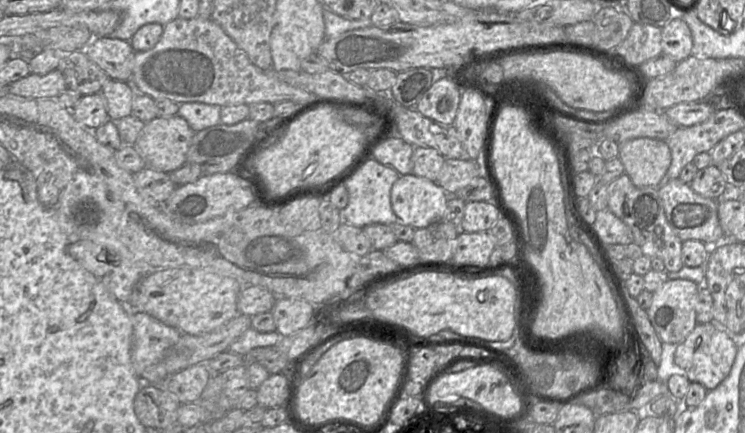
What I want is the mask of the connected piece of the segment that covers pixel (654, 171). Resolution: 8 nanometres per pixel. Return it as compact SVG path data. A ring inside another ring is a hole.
M635 138L619 144L618 157L634 185L658 188L672 158L667 143L653 138Z

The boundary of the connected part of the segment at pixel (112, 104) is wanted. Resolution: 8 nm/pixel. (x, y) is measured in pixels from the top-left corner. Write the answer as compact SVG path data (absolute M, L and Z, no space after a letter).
M109 79L100 92L106 101L108 120L115 121L131 115L136 90L130 83Z

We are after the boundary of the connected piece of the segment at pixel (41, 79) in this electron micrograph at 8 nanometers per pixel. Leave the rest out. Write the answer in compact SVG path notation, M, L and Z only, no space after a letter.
M55 69L46 75L29 74L7 85L7 93L24 98L57 99L67 88L63 74Z

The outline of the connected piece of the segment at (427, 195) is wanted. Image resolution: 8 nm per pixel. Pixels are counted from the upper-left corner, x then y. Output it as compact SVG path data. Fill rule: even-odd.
M413 173L400 175L392 185L392 210L399 221L414 229L443 220L449 196L437 183Z

